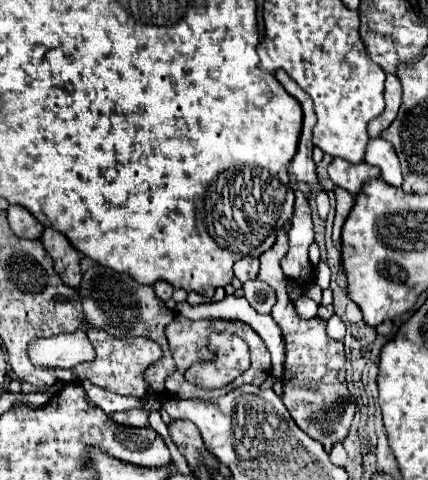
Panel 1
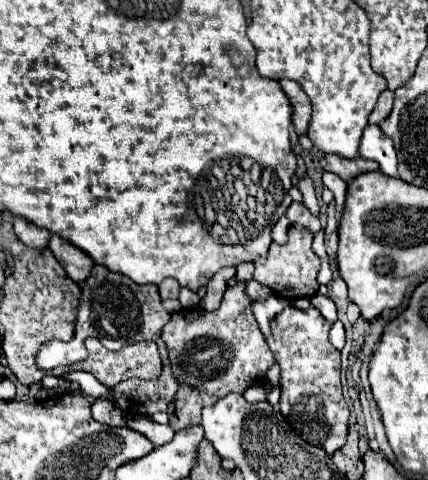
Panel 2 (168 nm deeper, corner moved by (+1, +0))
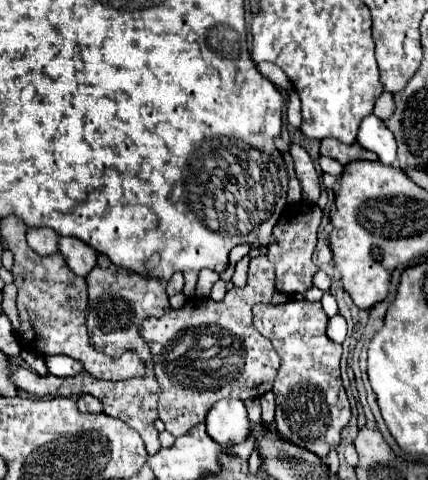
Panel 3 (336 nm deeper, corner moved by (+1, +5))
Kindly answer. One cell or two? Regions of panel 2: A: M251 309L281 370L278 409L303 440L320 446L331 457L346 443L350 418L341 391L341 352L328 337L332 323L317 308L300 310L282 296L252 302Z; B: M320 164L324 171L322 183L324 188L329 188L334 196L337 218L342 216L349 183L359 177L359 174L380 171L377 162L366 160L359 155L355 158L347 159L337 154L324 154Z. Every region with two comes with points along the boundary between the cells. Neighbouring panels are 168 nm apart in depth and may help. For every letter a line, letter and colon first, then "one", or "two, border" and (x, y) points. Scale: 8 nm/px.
A: two, border (291, 304), (272, 318), (269, 335), (266, 339)
B: two, border (324, 171), (334, 173), (347, 185)

